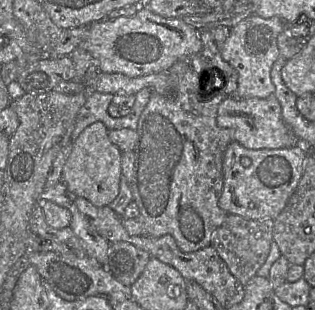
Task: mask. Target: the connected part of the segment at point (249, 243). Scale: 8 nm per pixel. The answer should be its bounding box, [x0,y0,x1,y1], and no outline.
[211,214,273,287]

